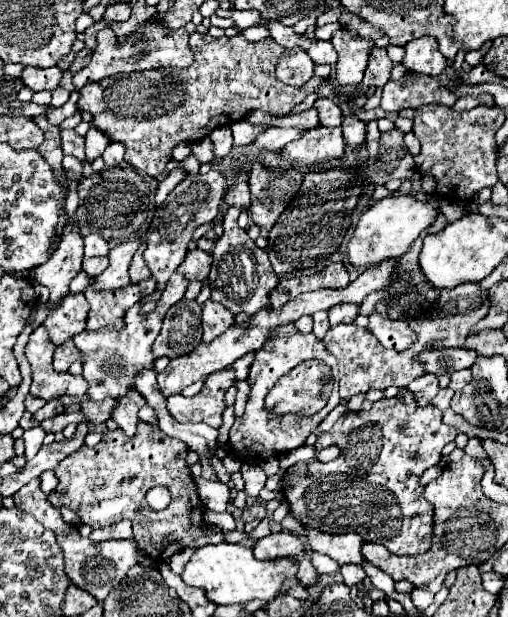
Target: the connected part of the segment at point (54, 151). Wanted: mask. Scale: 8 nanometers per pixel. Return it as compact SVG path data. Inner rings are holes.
M36 116L34 122L40 126L42 132L46 132L44 144L38 148L54 168L62 168L62 148L60 148L60 130L48 122L46 116Z

